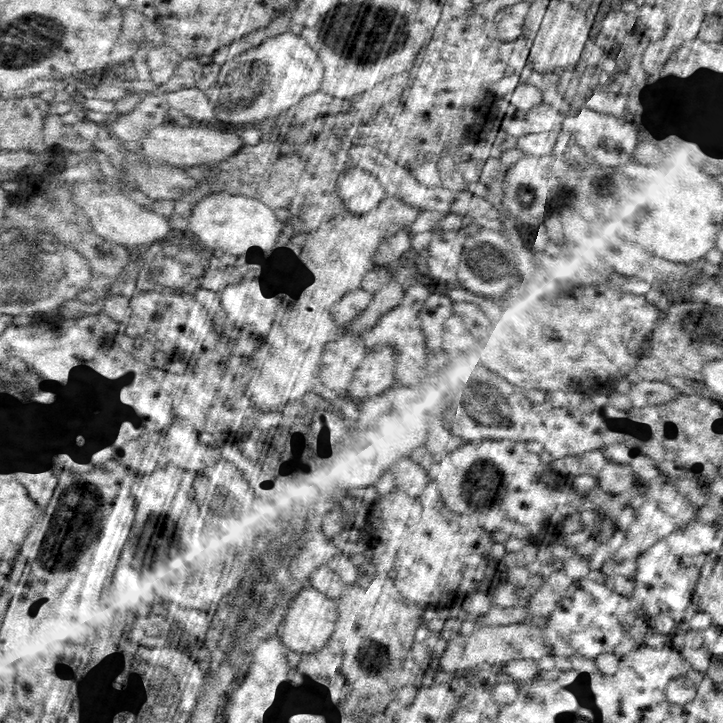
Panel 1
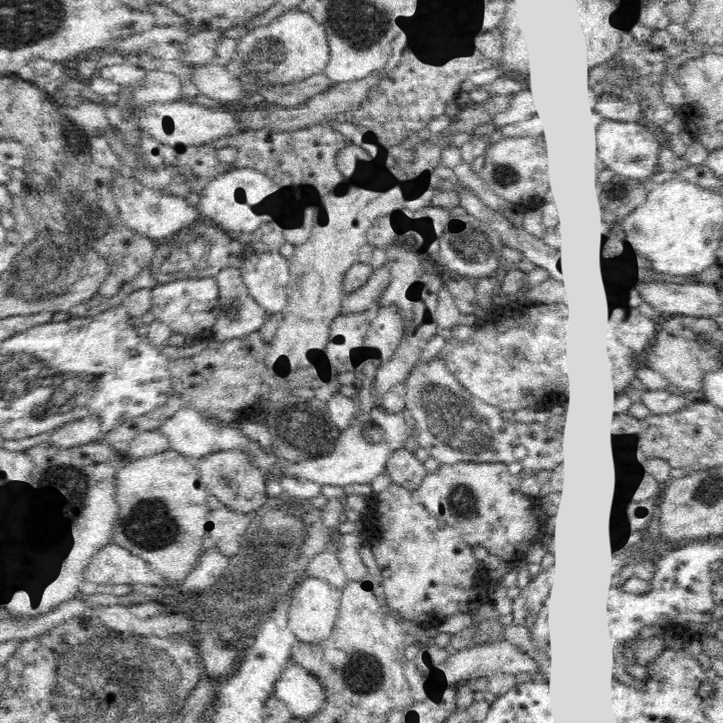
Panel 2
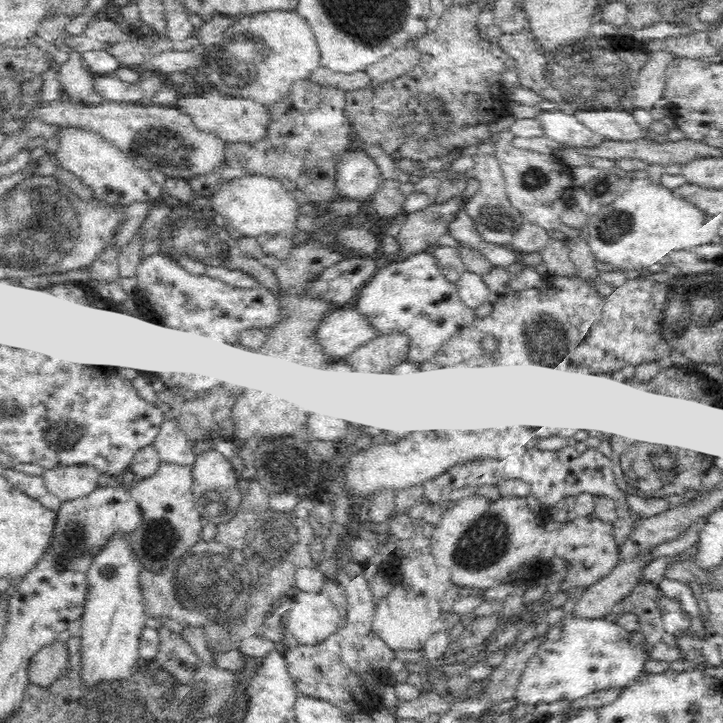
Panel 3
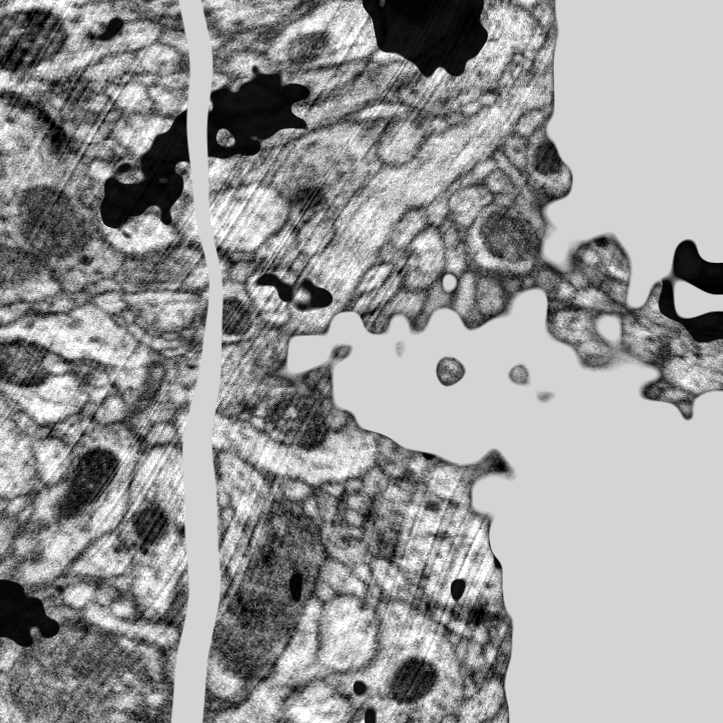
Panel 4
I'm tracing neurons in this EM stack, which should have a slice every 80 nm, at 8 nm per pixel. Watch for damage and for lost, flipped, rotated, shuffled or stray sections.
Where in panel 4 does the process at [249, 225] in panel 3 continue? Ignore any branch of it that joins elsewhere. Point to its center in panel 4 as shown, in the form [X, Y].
[246, 219]

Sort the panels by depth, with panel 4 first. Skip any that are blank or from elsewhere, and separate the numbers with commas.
4, 2, 1, 3

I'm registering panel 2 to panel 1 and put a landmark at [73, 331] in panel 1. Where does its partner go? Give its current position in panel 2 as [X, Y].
[93, 327]

